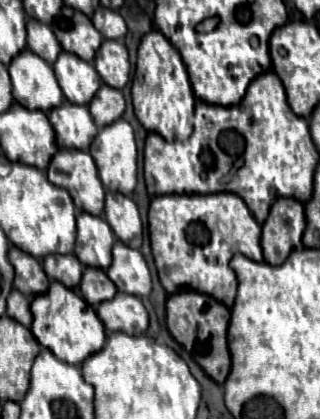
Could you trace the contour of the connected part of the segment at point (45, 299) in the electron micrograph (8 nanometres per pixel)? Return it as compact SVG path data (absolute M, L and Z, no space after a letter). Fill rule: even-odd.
M52 282L50 288L44 294L38 294L32 298L30 304L34 322L32 322L32 334L36 340L54 352L60 360L66 360L68 364L82 364L86 356L102 350L102 344L106 342L106 332L102 322L98 320L94 308L86 304L74 290L66 288L60 282Z

